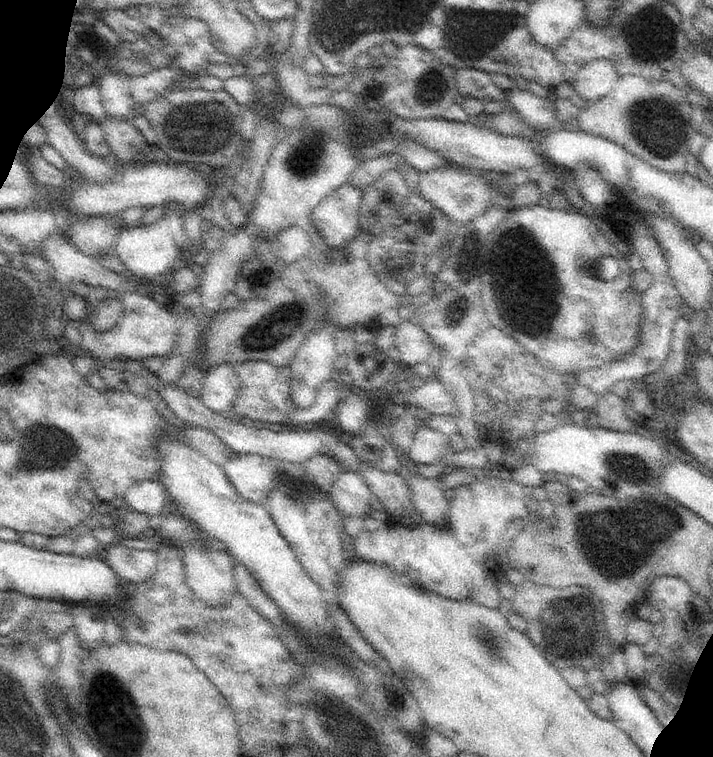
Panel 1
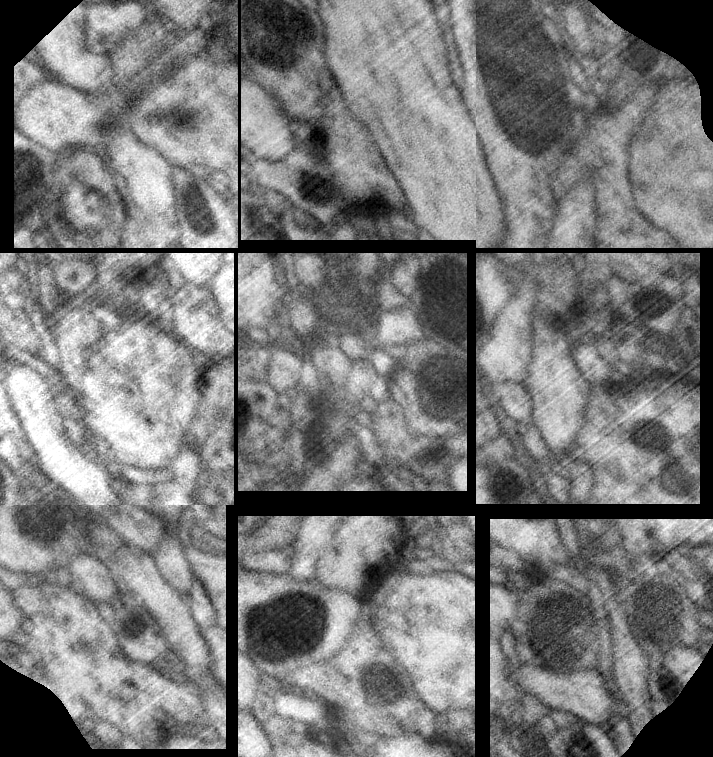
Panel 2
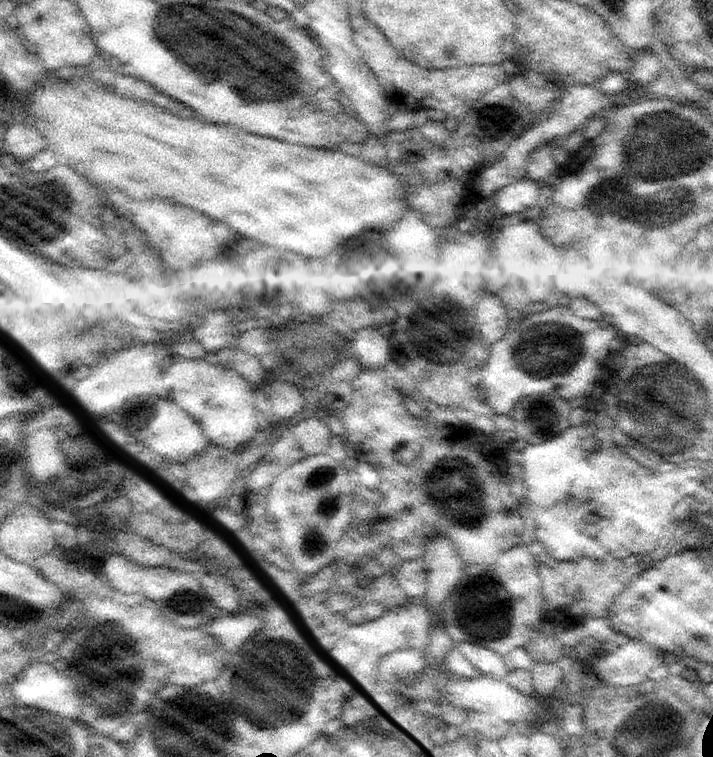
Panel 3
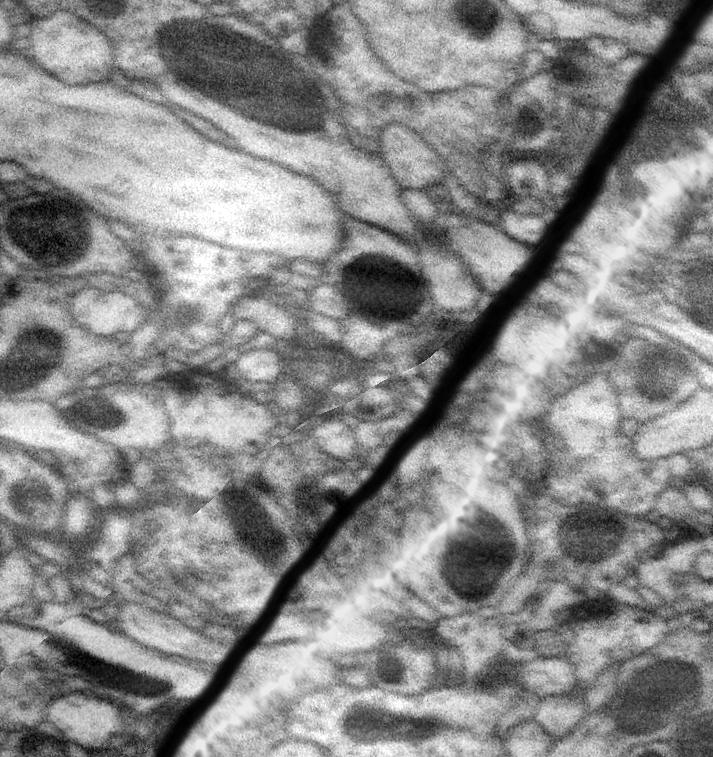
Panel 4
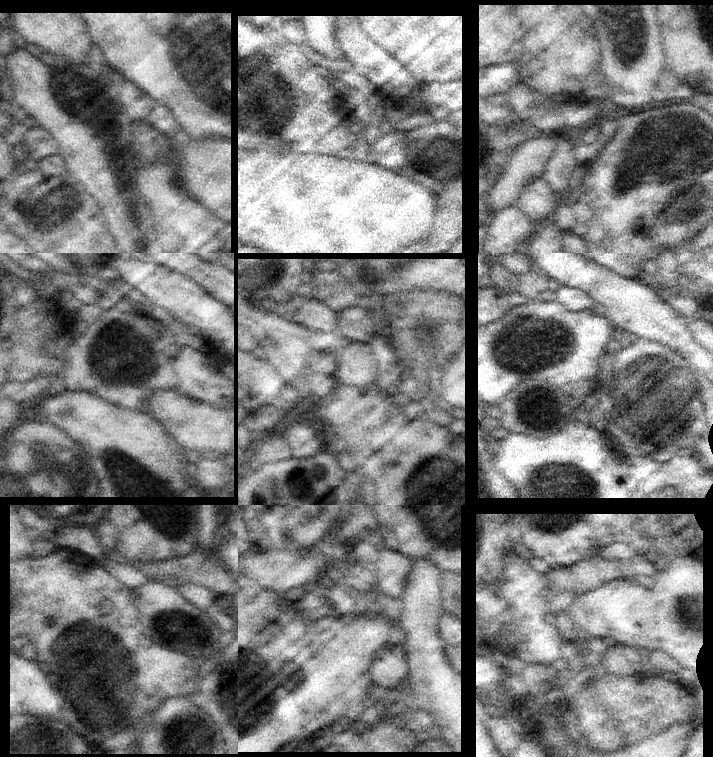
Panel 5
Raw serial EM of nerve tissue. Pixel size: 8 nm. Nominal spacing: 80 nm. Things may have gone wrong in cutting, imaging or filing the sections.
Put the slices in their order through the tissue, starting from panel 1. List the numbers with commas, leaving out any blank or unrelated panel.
1, 4, 2, 3, 5

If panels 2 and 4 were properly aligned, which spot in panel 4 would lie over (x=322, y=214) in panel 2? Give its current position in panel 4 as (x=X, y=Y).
(x=214, y=325)

